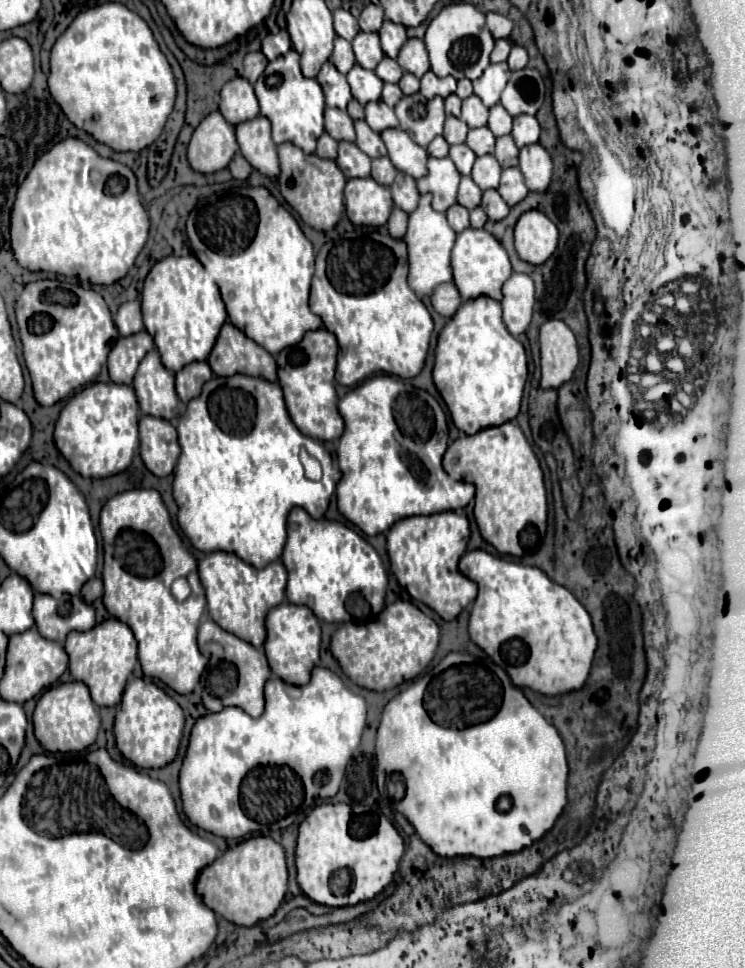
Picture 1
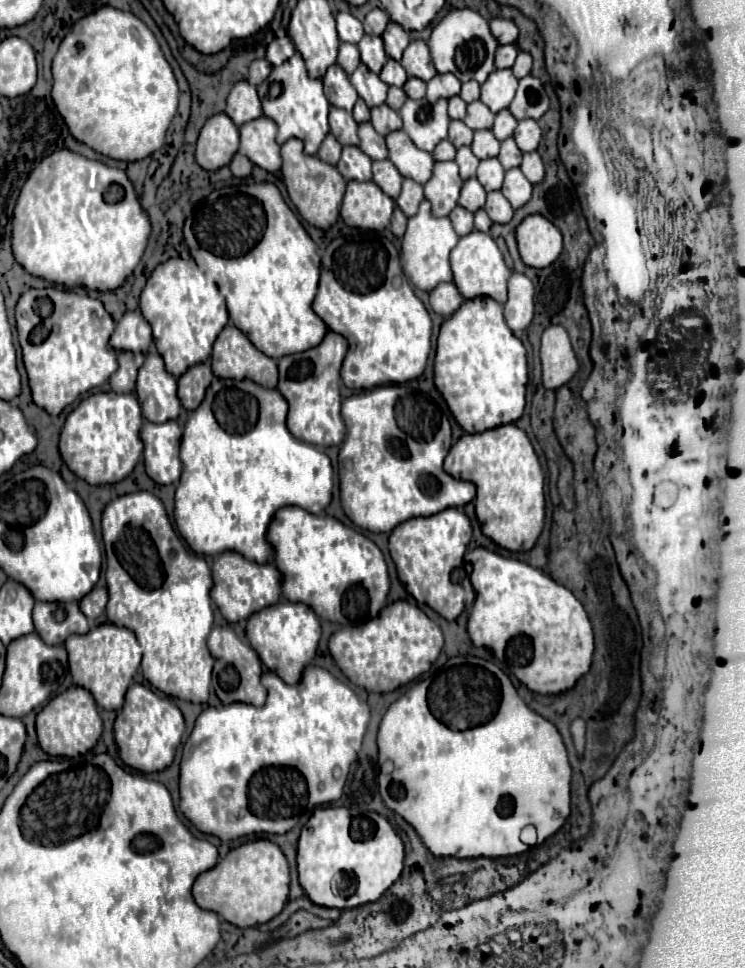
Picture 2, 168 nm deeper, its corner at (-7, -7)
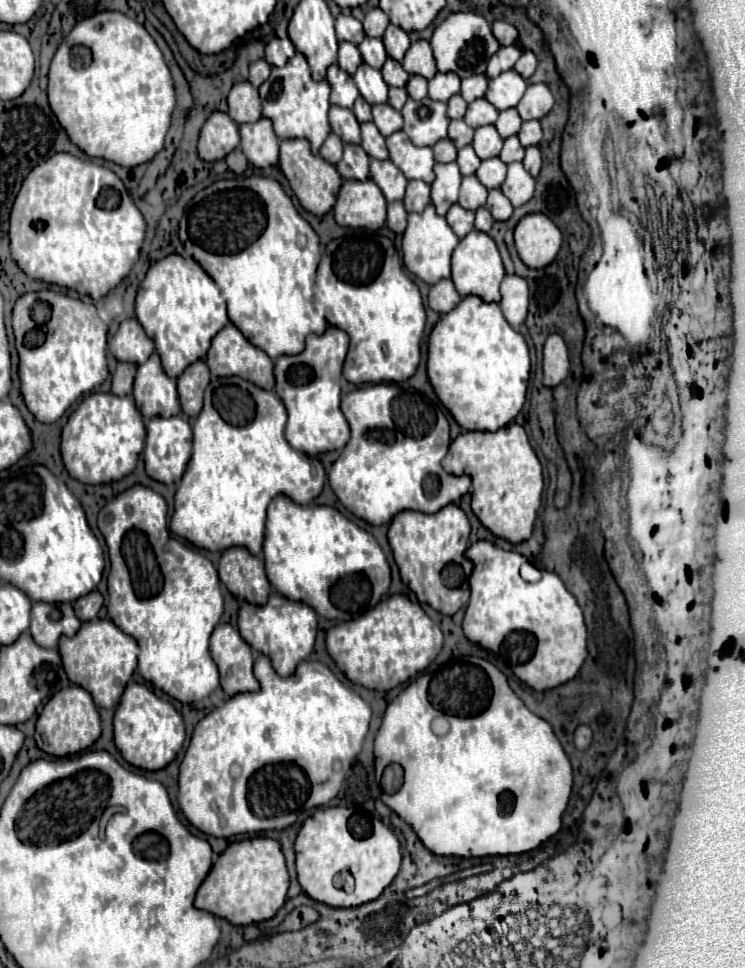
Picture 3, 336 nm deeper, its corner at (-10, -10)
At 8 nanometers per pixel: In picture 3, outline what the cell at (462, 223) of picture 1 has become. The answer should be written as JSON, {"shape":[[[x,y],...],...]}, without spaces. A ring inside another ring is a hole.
{"shape":[[[454,204],[448,214],[446,220],[450,224],[450,228],[456,232],[458,238],[464,238],[470,230],[474,230],[474,212],[462,208],[460,204]]]}

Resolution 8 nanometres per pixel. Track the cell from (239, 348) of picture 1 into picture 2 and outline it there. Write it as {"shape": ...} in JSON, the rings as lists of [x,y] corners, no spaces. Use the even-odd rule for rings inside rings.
{"shape":[[[233,323],[223,327],[213,343],[211,369],[213,375],[221,379],[251,379],[263,387],[277,387],[277,363],[265,353],[257,351],[257,347],[253,347],[253,343],[249,343],[249,339]]]}

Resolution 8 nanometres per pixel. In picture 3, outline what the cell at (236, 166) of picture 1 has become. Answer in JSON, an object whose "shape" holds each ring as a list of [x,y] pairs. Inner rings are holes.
{"shape":[[[240,148],[232,150],[232,154],[226,156],[226,164],[228,164],[228,168],[230,168],[236,176],[242,176],[242,174],[246,172],[246,168],[248,168],[248,160],[246,160],[246,156],[242,154]]]}

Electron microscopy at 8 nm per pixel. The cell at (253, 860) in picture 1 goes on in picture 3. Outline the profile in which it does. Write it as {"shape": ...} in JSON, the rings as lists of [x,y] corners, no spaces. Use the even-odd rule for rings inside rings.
{"shape":[[[250,838],[230,844],[228,850],[220,854],[208,878],[200,884],[194,906],[214,916],[226,918],[236,926],[248,926],[276,916],[286,902],[286,892],[288,870],[280,844],[272,838]]]}

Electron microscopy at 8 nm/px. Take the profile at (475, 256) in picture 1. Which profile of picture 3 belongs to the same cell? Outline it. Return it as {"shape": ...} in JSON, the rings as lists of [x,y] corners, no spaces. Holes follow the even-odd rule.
{"shape":[[[472,230],[468,236],[464,236],[452,254],[452,280],[458,294],[460,296],[474,294],[484,302],[500,302],[502,296],[498,288],[502,278],[504,278],[504,266],[494,240],[480,230]]]}

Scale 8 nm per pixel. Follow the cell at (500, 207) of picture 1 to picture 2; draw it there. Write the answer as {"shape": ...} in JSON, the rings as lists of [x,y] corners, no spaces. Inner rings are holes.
{"shape":[[[491,191],[487,193],[487,203],[483,207],[487,215],[493,219],[493,223],[509,223],[513,217],[513,207],[511,203],[503,197],[501,191]]]}

